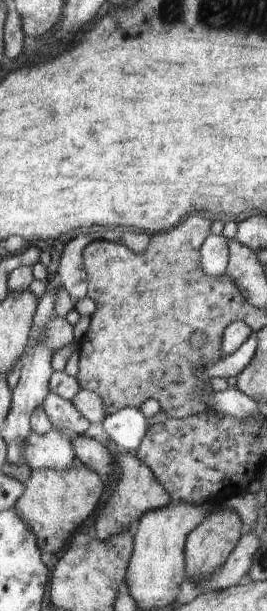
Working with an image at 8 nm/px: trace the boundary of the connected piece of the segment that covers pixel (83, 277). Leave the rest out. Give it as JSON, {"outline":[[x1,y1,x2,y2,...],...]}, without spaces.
{"outline":[[107,229,107,231,80,234,67,243,59,259,56,277,59,285,66,289,75,305,81,298,88,295,88,275,82,258,85,247,95,240,109,240,119,243,121,237,119,231]]}

